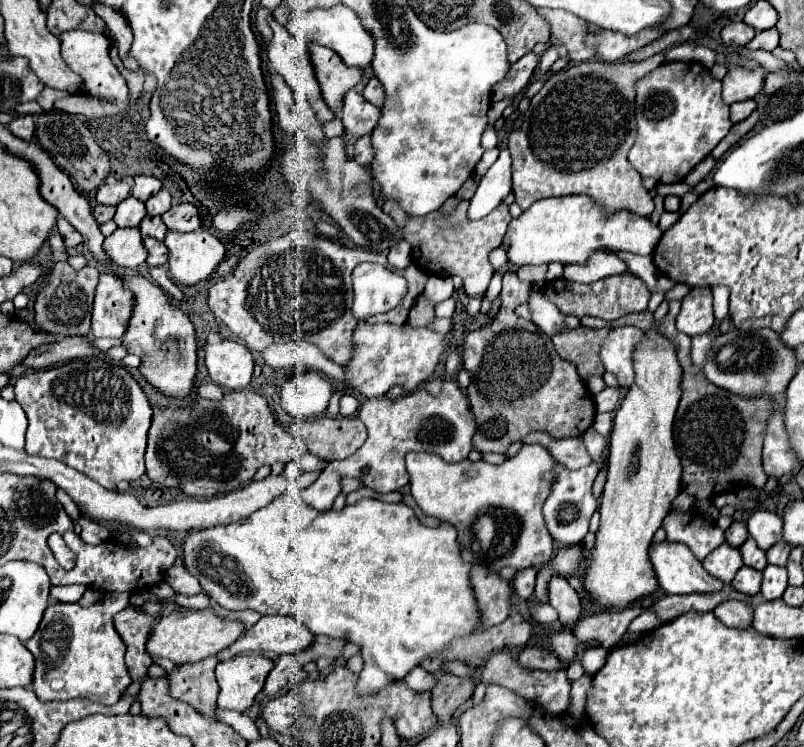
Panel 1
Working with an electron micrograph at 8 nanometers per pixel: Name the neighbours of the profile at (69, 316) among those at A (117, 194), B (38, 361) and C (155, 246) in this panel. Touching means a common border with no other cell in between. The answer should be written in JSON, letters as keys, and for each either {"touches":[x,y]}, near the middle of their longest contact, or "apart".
{"A":"apart","B":{"touches":[72,335]},"C":"apart"}

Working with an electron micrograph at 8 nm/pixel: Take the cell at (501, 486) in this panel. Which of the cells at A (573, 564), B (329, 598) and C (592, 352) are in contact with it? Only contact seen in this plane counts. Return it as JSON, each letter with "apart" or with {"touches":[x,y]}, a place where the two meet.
{"A":{"touches":[549,560]},"B":{"touches":[457,542]},"C":"apart"}

